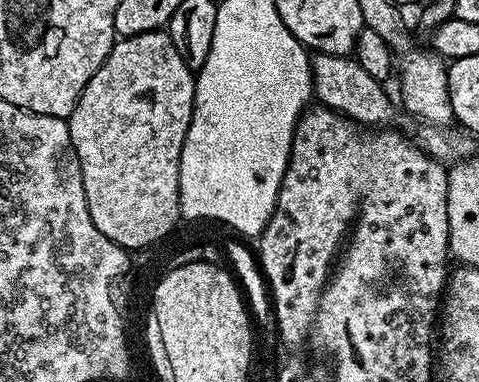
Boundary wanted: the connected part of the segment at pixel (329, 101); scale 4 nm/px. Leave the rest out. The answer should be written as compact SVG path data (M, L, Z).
M318 51L309 57L313 74L313 89L320 106L333 109L337 113L350 117L352 121L364 127L387 127L391 118L391 107L396 102L387 96L384 82L373 79L365 72L365 67L354 56L329 55Z

